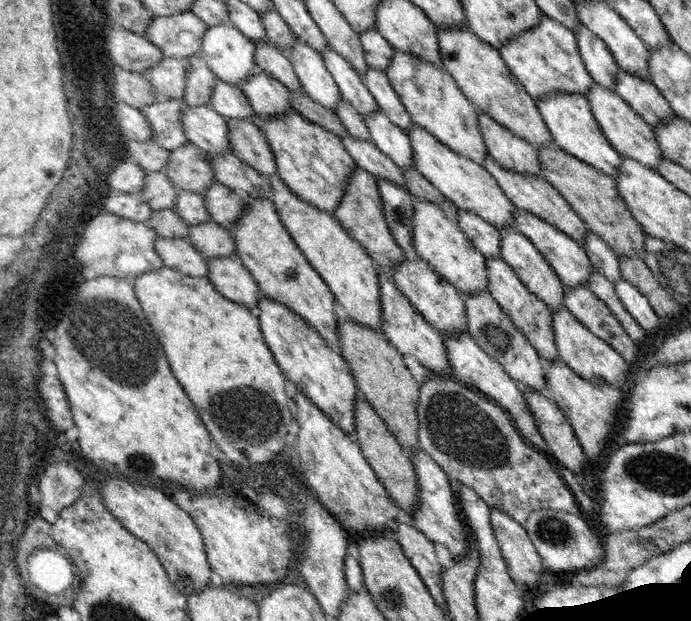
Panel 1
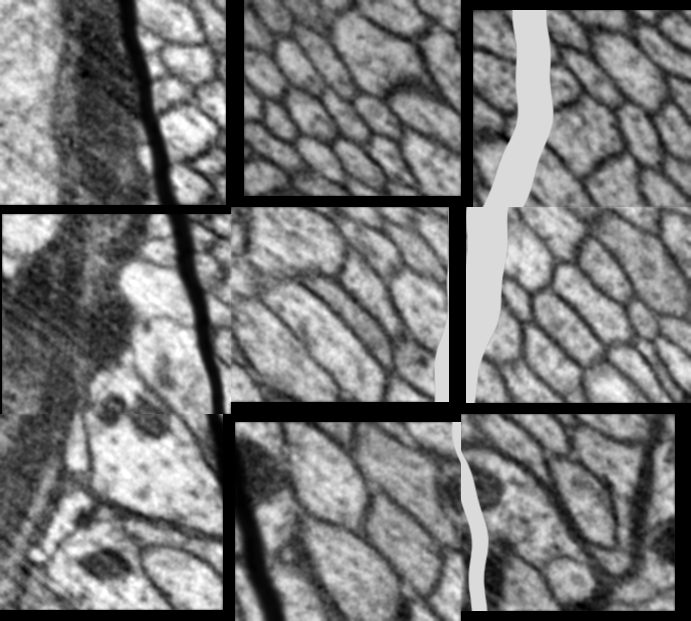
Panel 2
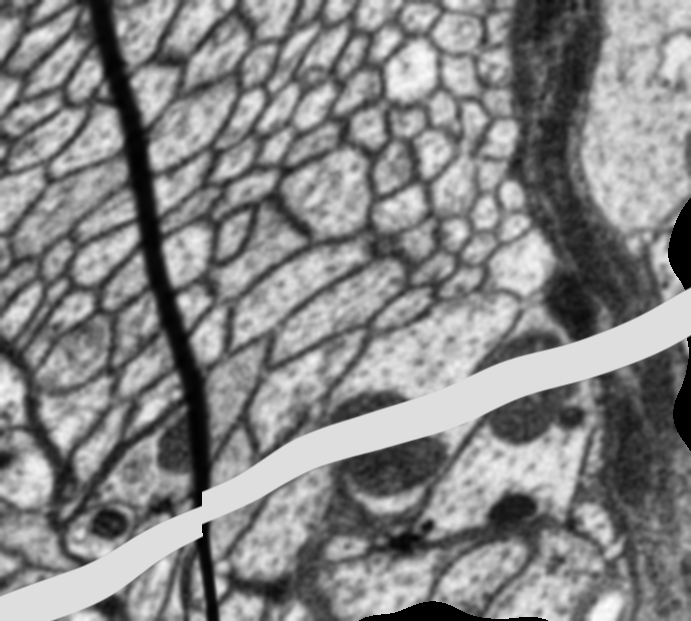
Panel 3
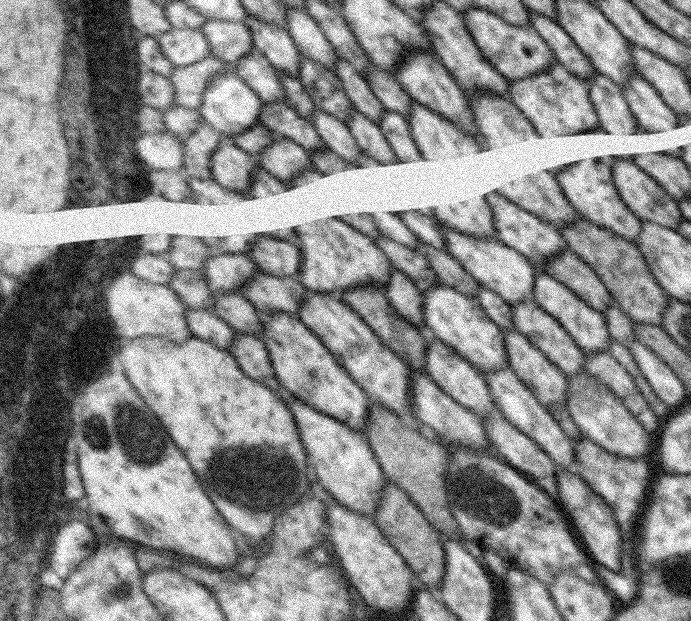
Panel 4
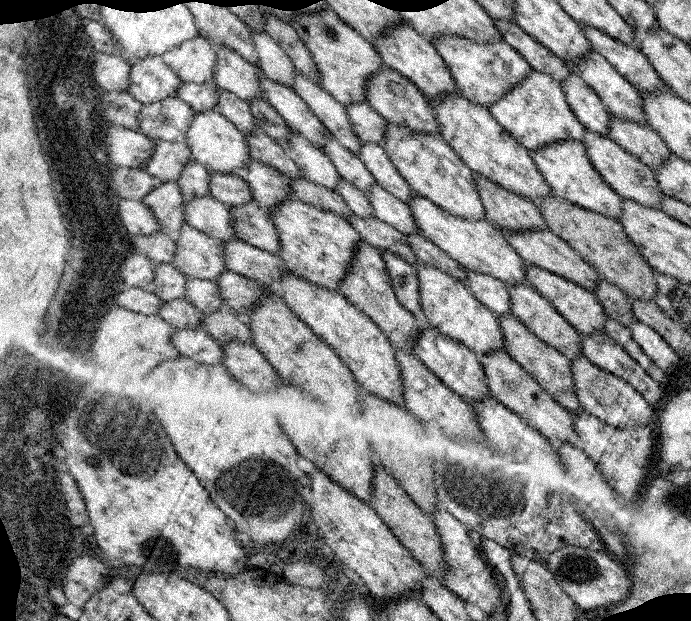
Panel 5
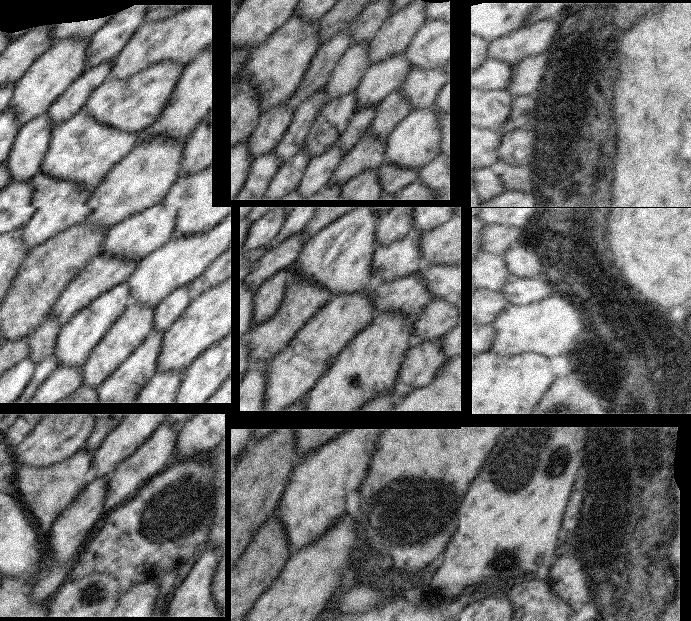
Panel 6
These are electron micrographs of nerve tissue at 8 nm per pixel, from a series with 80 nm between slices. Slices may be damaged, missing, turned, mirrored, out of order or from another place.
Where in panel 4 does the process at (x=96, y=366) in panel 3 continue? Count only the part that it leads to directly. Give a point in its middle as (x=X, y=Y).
(x=598, y=416)

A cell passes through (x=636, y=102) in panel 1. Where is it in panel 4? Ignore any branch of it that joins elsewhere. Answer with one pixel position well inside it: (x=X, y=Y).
(x=669, y=171)

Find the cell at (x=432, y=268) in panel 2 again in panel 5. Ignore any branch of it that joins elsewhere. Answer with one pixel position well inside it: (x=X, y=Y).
(x=427, y=254)

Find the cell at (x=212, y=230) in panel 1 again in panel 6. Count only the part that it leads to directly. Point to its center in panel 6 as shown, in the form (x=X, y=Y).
(x=437, y=320)

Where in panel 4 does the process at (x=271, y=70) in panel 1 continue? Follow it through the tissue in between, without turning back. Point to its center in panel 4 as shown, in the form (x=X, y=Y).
(x=276, y=117)

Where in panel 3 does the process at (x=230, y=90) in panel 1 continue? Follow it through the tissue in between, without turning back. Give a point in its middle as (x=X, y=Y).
(x=401, y=124)

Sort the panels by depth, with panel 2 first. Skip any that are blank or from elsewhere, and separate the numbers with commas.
2, 4, 6, 3, 5, 1

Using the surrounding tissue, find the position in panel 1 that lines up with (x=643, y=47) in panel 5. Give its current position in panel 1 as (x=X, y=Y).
(x=666, y=15)

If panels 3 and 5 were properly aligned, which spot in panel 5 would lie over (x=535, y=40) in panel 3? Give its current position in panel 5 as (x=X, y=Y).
(x=99, y=129)

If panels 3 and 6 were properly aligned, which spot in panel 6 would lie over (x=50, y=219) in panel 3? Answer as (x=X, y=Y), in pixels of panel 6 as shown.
(x=39, y=286)

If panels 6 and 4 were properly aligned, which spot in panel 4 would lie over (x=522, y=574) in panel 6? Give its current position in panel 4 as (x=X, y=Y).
(x=124, y=539)

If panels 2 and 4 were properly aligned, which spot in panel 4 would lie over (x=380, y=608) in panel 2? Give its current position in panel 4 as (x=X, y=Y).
(x=399, y=606)

